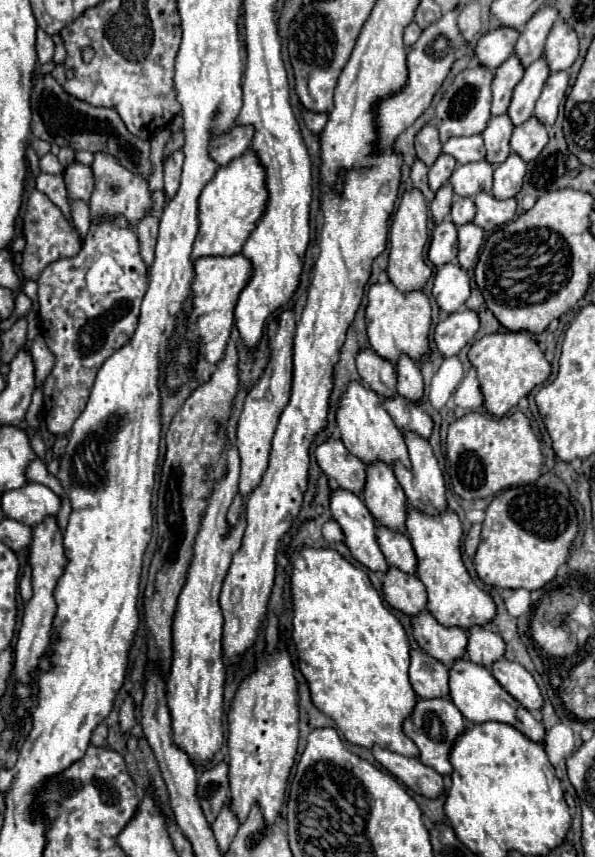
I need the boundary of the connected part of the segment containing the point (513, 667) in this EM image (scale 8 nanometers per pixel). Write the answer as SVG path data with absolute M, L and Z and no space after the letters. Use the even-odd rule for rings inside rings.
M502 658L492 666L492 674L500 682L500 686L508 694L512 694L526 710L538 712L544 706L544 698L534 676L522 664Z

